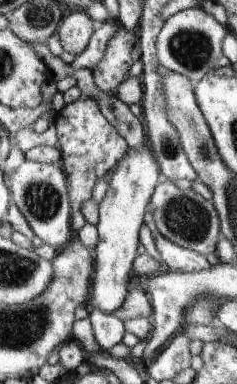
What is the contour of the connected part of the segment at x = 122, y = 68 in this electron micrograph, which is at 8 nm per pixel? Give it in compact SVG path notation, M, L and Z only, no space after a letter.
M121 29L114 34L107 44L105 55L99 65L92 70L95 85L104 93L111 95L127 77L133 67L137 31Z

